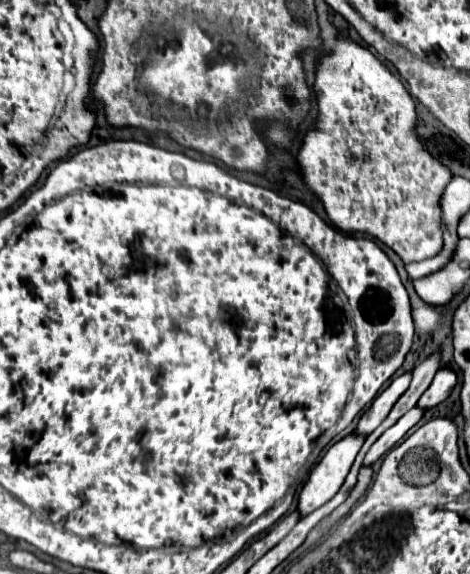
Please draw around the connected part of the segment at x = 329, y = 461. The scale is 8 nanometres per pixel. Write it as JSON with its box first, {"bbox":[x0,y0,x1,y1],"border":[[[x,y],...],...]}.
{"bbox":[298,433,366,517],"border":[[[358,433],[346,435],[344,439],[334,443],[326,451],[322,461],[310,471],[310,477],[298,495],[298,511],[302,517],[308,515],[312,509],[318,509],[336,495],[364,439],[366,437]]]}

